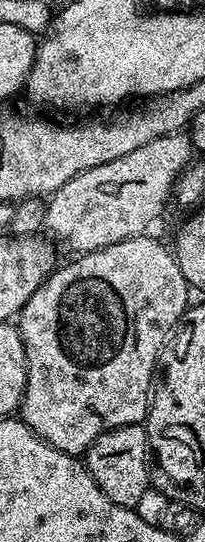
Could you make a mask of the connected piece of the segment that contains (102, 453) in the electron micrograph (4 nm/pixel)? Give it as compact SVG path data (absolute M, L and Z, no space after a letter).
M145 425L121 426L104 432L86 450L84 461L92 480L96 480L96 484L104 492L104 496L108 496L108 500L121 506L137 507L137 502L145 496L146 485L150 482L151 467L148 465Z

